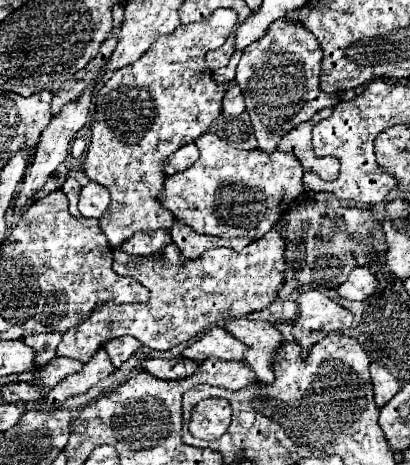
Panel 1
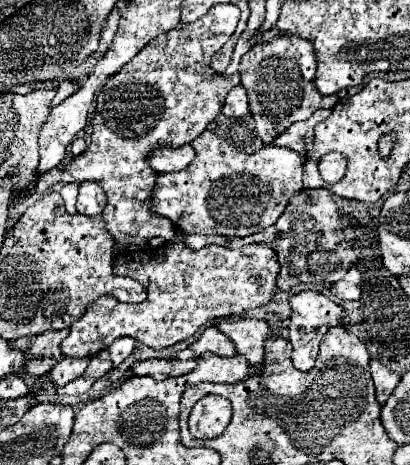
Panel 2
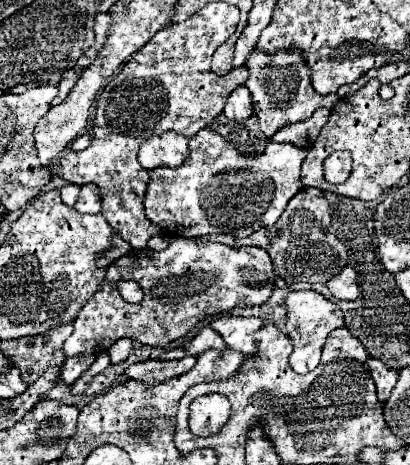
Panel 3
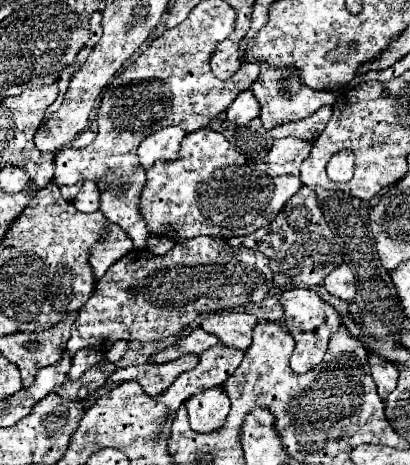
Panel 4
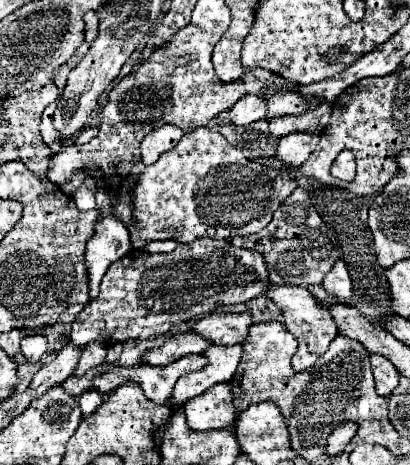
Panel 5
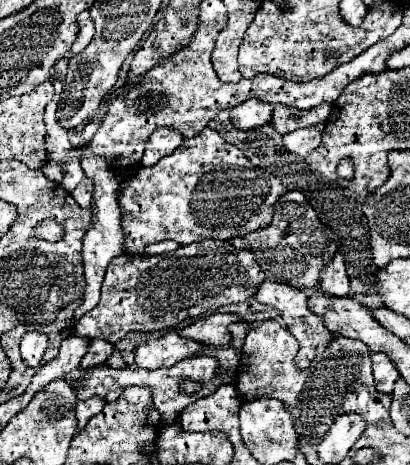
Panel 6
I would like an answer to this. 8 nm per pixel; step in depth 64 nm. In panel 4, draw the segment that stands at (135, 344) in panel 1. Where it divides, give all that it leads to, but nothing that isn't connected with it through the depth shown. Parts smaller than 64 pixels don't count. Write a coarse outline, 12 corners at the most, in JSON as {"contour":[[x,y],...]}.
{"contour":[[120,340],[106,352],[108,362],[118,362],[128,352],[128,340]]}

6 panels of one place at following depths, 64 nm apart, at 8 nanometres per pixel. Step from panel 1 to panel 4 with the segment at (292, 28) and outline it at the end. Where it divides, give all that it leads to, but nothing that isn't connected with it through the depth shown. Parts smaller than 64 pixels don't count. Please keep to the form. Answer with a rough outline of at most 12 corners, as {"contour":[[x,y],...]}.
{"contour":[[258,62],[260,120],[272,128],[332,106],[336,92],[308,88],[296,68]]}

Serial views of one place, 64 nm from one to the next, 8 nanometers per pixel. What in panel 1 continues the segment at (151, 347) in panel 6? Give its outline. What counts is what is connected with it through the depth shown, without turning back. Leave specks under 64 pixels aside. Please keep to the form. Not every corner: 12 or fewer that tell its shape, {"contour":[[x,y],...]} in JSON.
{"contour":[[212,328],[184,358],[244,362],[248,348],[224,328]]}

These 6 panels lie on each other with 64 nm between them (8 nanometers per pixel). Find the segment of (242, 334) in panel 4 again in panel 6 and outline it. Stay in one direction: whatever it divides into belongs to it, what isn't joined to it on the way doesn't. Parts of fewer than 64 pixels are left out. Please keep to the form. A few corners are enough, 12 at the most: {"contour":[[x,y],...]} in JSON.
{"contour":[[210,314],[180,330],[206,346],[228,346],[238,314]]}

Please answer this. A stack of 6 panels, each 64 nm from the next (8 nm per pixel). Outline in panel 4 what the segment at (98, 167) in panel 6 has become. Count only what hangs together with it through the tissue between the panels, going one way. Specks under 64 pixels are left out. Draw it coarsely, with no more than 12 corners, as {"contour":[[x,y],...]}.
{"contour":[[110,224],[92,248],[90,264],[100,280],[116,260],[132,250],[132,240]]}

